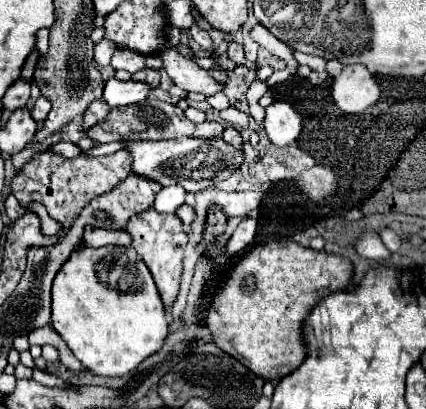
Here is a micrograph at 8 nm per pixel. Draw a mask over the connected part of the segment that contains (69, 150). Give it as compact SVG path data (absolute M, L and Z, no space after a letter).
M58 142L58 144L52 146L52 152L60 154L60 156L66 156L66 158L74 158L74 156L78 156L82 150L80 150L74 142Z

